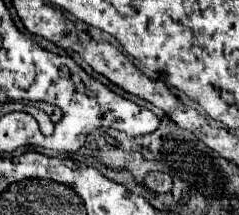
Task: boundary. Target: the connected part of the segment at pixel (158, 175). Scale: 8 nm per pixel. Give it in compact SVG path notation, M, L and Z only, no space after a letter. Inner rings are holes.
M149 172L143 182L149 190L153 190L157 194L171 190L171 176L167 176L165 172Z

